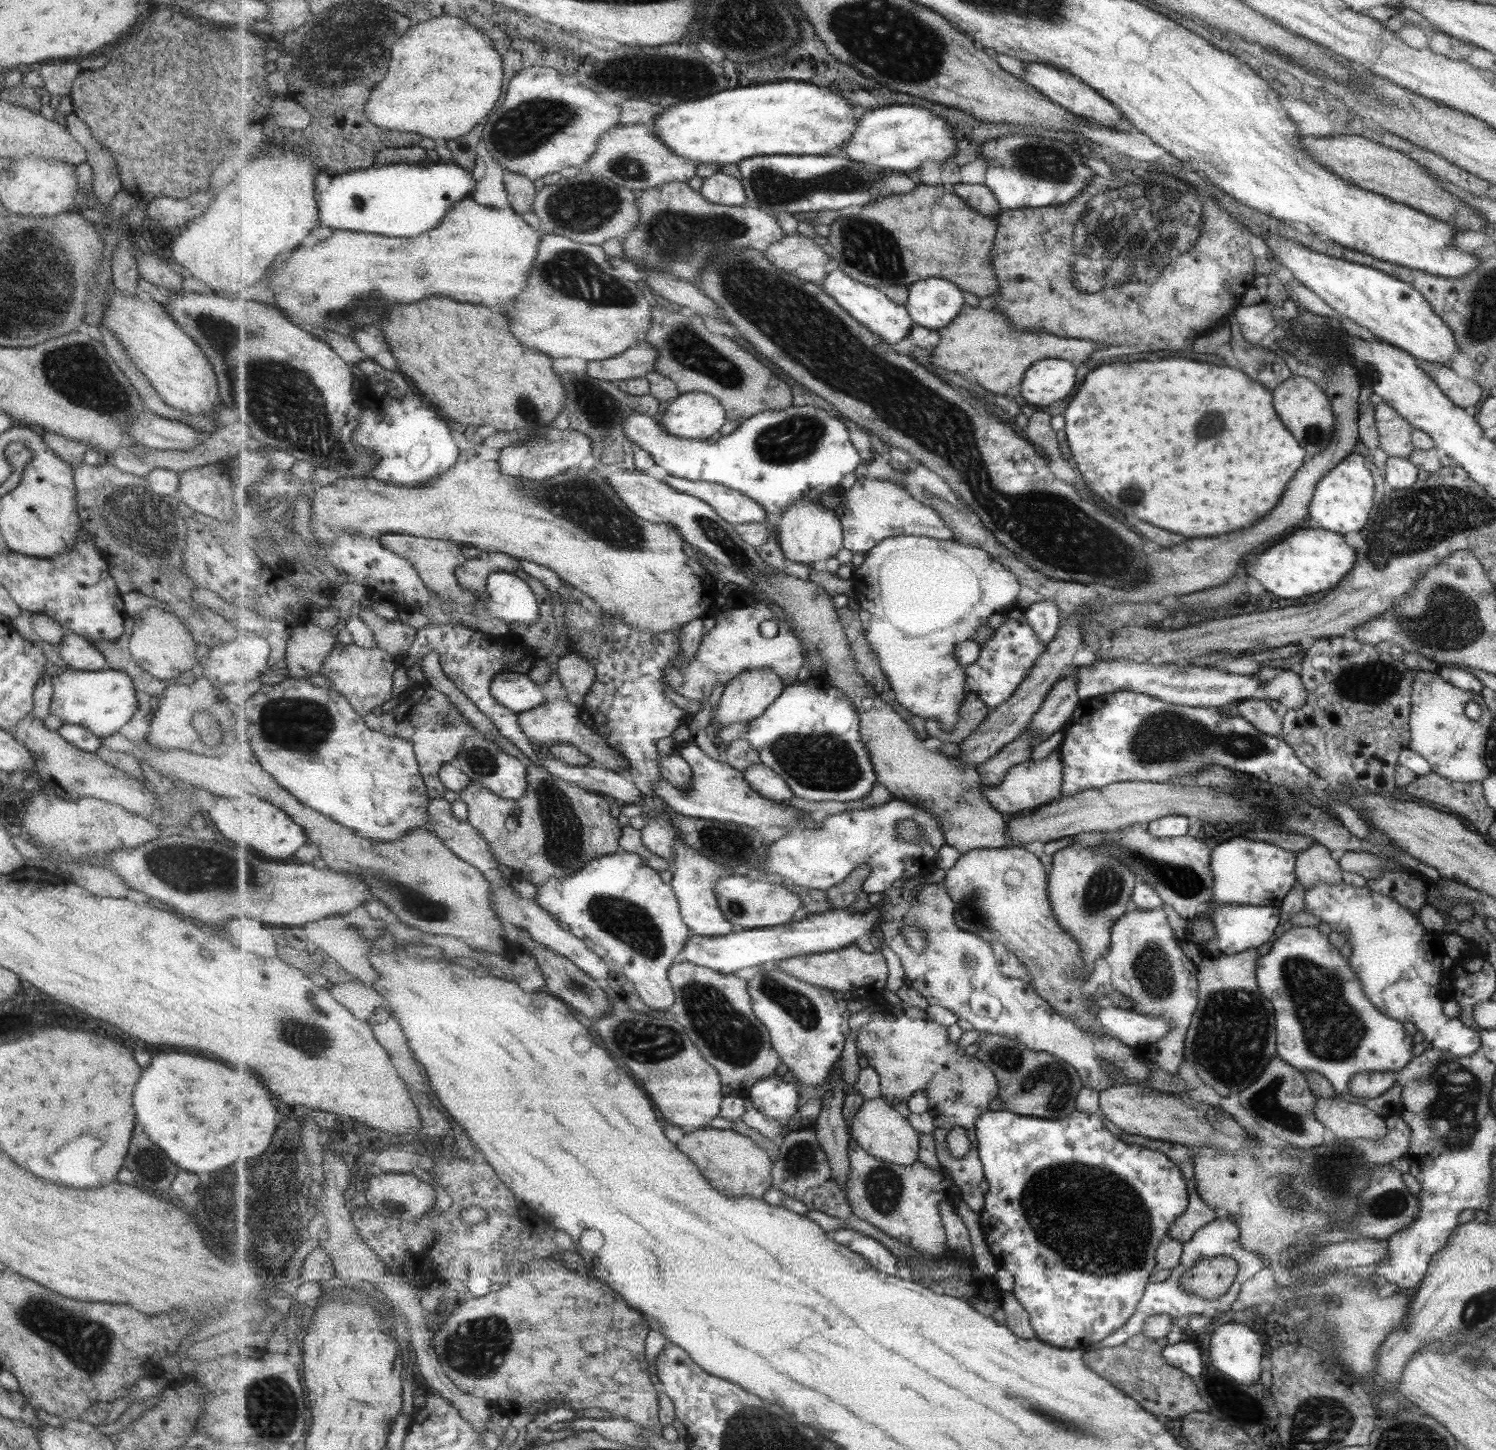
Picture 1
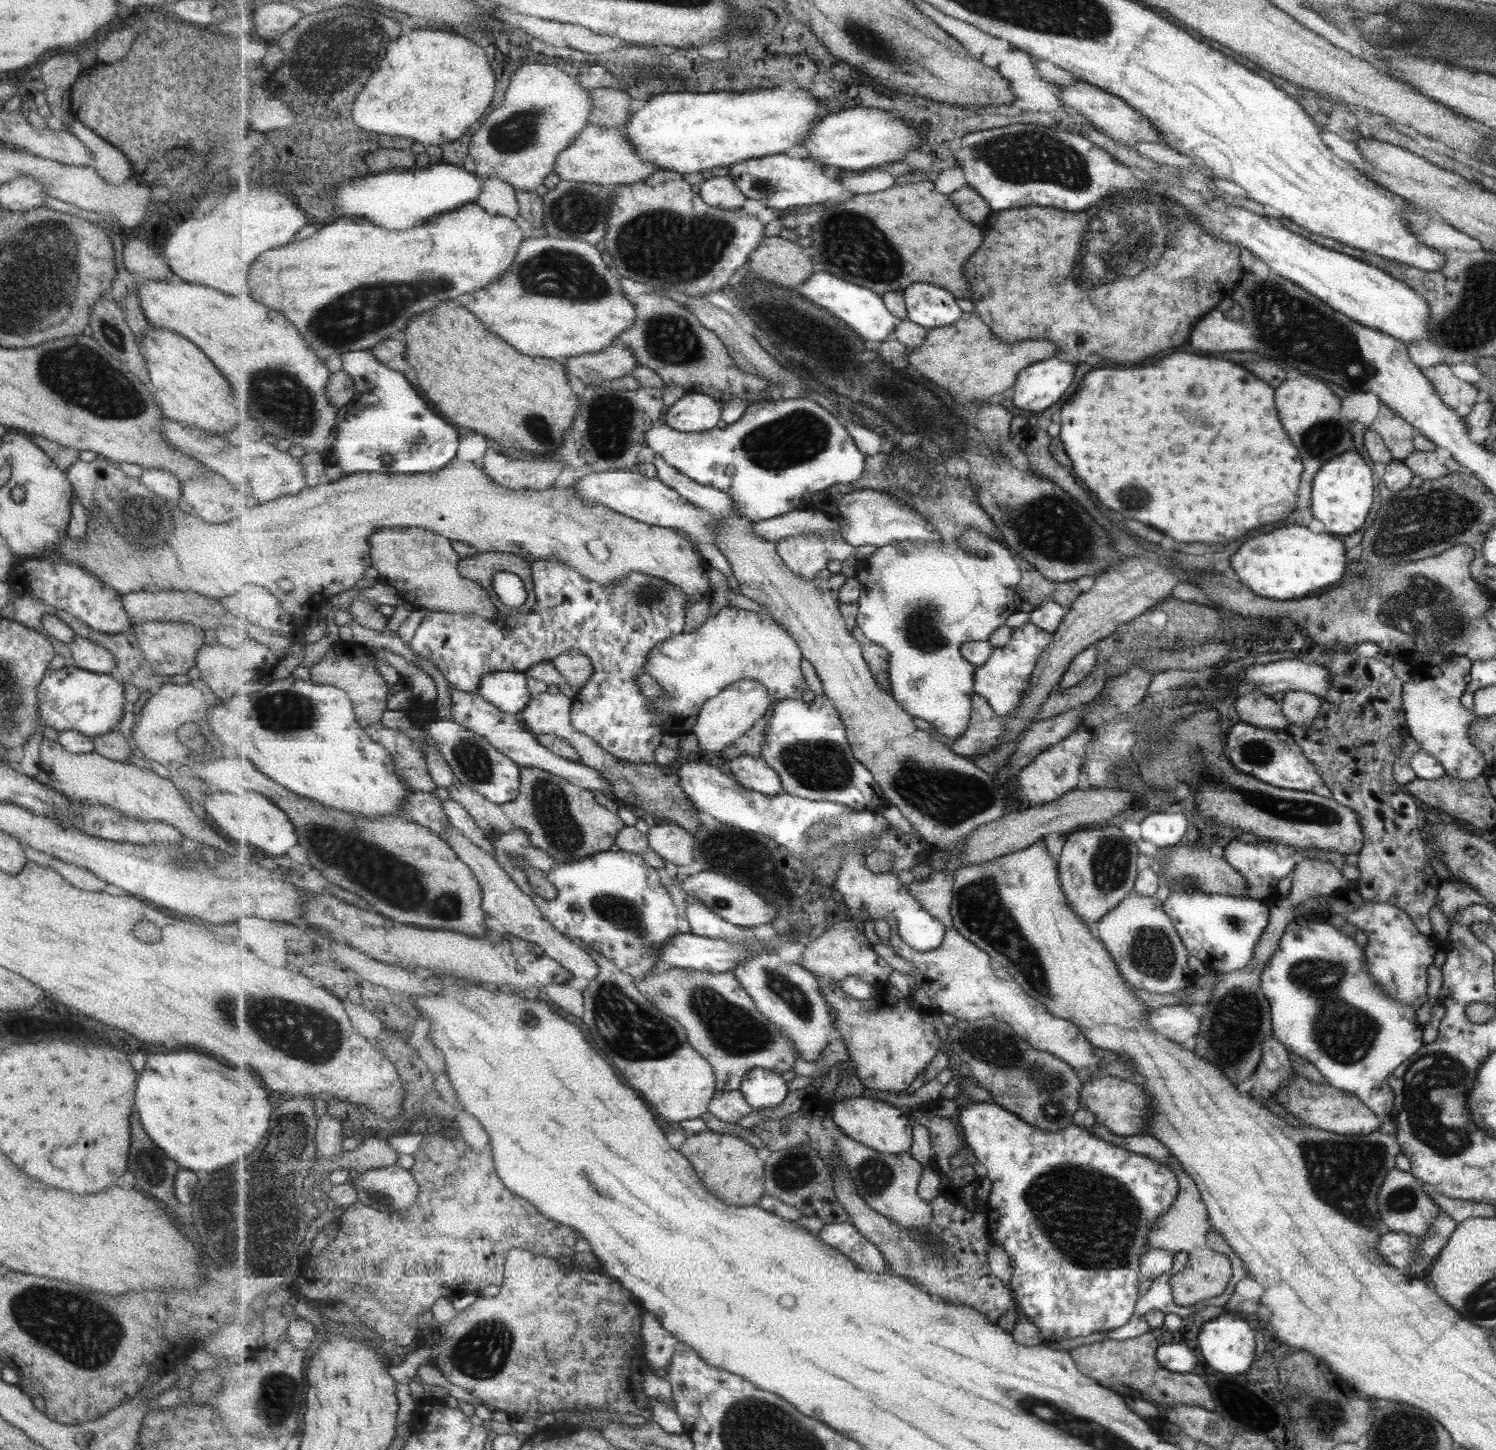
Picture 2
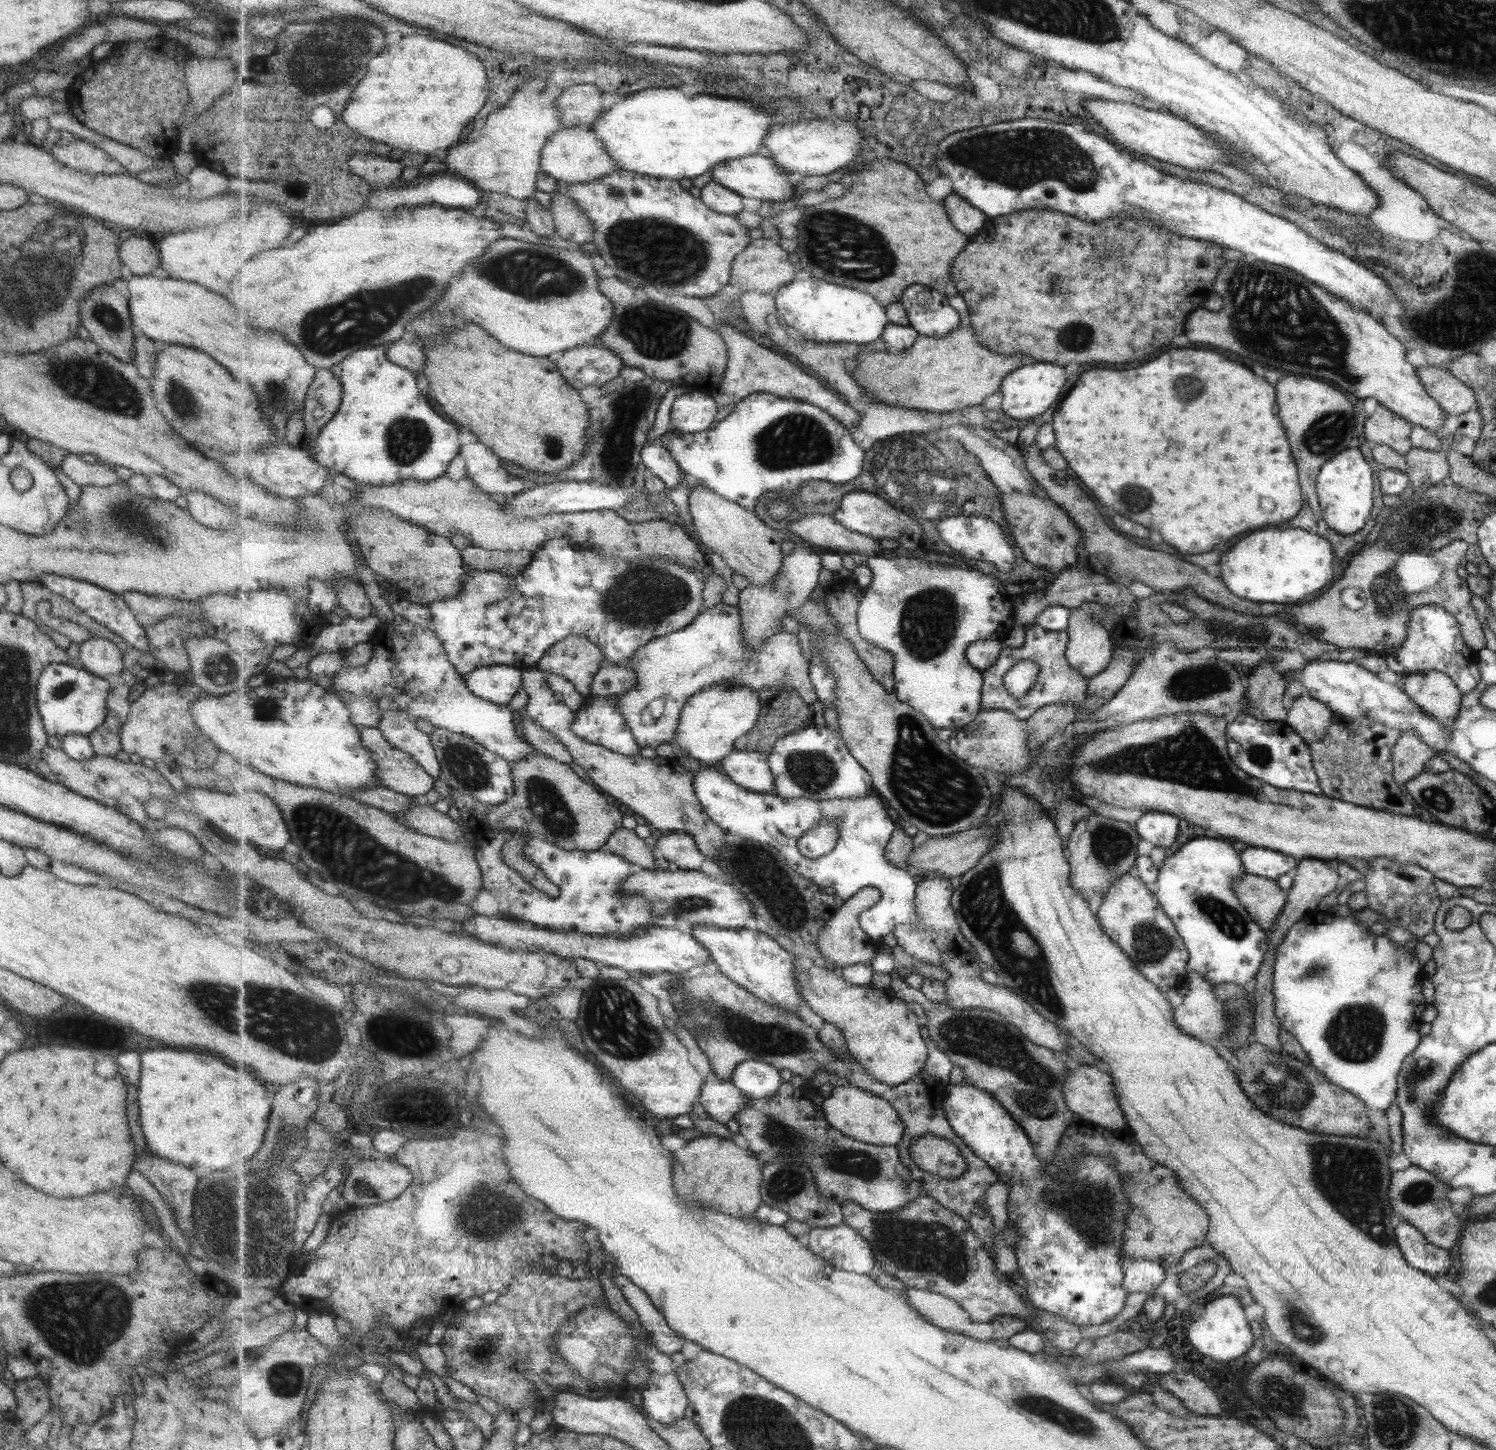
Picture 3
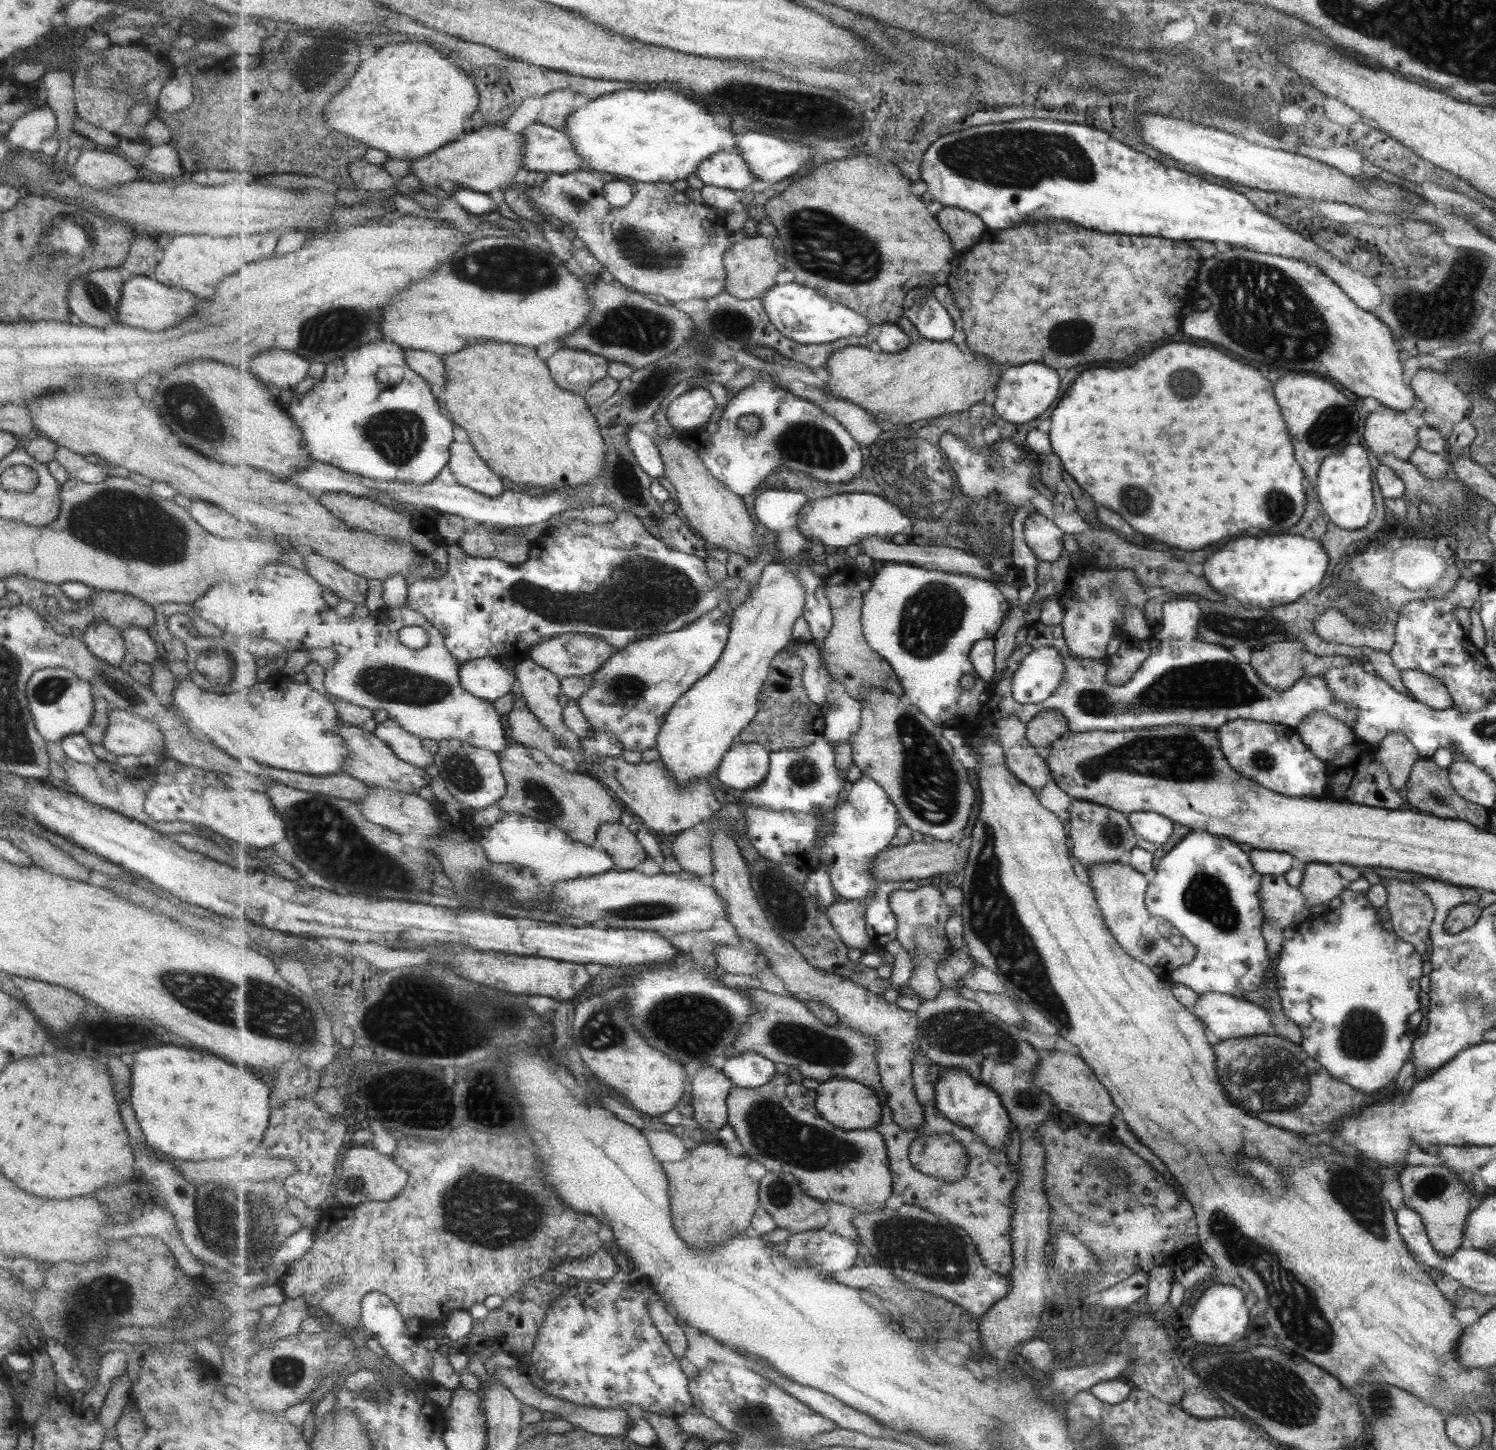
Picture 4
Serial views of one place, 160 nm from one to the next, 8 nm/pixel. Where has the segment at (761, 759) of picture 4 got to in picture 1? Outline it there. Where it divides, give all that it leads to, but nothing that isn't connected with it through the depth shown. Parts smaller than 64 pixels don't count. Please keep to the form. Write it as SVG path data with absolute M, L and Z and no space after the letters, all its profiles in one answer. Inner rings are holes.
M763 762L747 767L744 770L744 775L748 783L766 799L775 802L787 801L788 798L794 796L788 781Z

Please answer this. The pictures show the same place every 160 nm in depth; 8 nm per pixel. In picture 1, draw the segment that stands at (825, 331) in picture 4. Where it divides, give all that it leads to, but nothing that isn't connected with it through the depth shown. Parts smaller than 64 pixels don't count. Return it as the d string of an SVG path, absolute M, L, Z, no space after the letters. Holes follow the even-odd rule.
M835 270L829 274L829 280L823 284L825 292L828 292L855 320L861 321L867 328L876 332L887 344L897 344L903 338L907 338L915 326L915 322L905 304L888 296L883 289L873 285L863 284L847 276L843 270Z

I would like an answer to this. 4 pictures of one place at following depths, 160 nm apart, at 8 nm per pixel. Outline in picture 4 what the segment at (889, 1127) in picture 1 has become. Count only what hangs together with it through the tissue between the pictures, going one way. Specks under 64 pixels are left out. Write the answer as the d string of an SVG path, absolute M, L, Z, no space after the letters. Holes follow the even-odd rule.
M831 1079L822 1082L816 1088L816 1107L818 1111L834 1125L846 1131L876 1129L883 1116L883 1105L880 1097L868 1085L849 1079Z

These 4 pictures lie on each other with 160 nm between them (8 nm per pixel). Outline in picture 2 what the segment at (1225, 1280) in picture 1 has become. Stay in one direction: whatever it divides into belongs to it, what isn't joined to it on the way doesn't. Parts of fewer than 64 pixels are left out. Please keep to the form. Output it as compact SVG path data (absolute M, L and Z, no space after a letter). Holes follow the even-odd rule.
M1093 1123L1089 1129L1097 1138L1119 1145L1123 1149L1128 1149L1129 1152L1139 1153L1141 1156L1148 1157L1149 1160L1159 1161L1175 1173L1179 1183L1179 1191L1177 1191L1176 1198L1168 1210L1157 1215L1152 1222L1151 1230L1147 1234L1147 1248L1163 1248L1167 1252L1171 1252L1173 1256L1179 1251L1188 1254L1185 1266L1173 1273L1168 1282L1172 1289L1172 1300L1175 1304L1184 1307L1217 1296L1224 1290L1227 1280L1231 1276L1230 1263L1225 1256L1208 1247L1207 1234L1211 1230L1211 1224L1208 1220L1207 1206L1201 1200L1200 1191L1196 1187L1195 1181L1184 1171L1179 1160L1172 1156L1168 1148L1165 1148L1165 1145L1157 1141L1155 1137L1145 1134L1117 1136L1116 1133L1097 1123Z

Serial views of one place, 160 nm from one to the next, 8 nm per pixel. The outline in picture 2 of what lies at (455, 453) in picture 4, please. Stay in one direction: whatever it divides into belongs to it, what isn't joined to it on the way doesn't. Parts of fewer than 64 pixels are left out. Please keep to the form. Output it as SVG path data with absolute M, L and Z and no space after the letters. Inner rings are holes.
M490 446L483 455L480 466L497 484L513 490L544 491L553 487L559 474L567 468L564 461L553 458L516 460L503 456L503 452L493 450Z

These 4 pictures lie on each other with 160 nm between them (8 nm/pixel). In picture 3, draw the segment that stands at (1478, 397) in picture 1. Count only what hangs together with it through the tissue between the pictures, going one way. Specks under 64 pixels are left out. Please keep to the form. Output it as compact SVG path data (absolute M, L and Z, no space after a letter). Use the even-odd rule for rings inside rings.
M1416 367L1417 377L1428 396L1437 401L1445 416L1459 415L1472 410L1476 405L1476 396L1463 381L1457 380L1445 368Z

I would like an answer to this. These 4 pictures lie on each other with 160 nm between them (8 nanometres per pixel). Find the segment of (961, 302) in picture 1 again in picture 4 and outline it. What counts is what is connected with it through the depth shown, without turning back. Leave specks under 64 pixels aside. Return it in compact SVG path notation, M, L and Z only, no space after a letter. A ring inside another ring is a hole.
M917 287L909 291L904 309L905 317L915 324L923 338L935 342L950 341L953 338L955 322L939 304L931 289Z

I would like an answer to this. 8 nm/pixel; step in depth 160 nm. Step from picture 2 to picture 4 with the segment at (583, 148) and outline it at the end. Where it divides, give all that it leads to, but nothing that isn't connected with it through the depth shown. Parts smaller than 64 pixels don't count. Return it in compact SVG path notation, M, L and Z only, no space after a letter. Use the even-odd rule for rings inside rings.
M539 122L527 125L524 133L522 168L528 171L565 174L589 170L564 129Z

